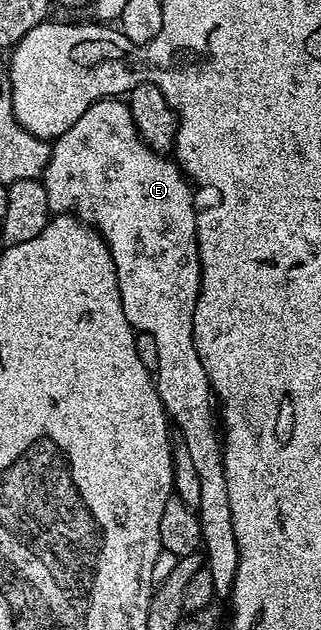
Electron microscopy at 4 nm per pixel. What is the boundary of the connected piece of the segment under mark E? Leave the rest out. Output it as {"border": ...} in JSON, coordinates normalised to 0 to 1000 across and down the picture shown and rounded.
{"border":[[[368,154],[305,157],[262,179],[262,186],[249,186],[249,192],[237,192],[237,198],[224,198],[224,205],[202,208],[184,221],[165,222],[156,237],[156,254],[143,257],[143,268],[131,273],[125,286],[146,300],[150,325],[156,327],[159,337],[227,338],[240,341],[259,354],[287,356],[293,365],[318,375],[318,381],[330,384],[330,392],[340,395],[343,406],[355,416],[374,471],[380,473],[386,497],[399,503],[405,517],[417,521],[421,527],[445,532],[467,532],[474,541],[486,541],[486,560],[492,562],[486,613],[492,617],[492,629],[505,638],[508,649],[517,651],[526,670],[548,679],[551,692],[558,687],[567,694],[567,697],[561,697],[564,708],[579,710],[589,722],[598,725],[598,738],[611,744],[611,757],[623,763],[623,802],[611,810],[617,814],[617,825],[623,827],[623,840],[629,841],[636,900],[639,905],[660,910],[660,929],[667,930],[670,946],[713,946],[723,929],[729,927],[729,917],[735,916],[741,867],[735,865],[735,846],[723,840],[723,808],[710,803],[710,763],[698,757],[685,695],[679,697],[679,684],[667,679],[667,652],[654,648],[654,633],[660,640],[654,600],[636,592],[636,579],[623,579],[623,567],[611,560],[611,548],[604,546],[604,492],[611,490],[611,478],[617,476],[617,460],[629,451],[629,416],[617,406],[617,335],[611,333],[611,327],[604,329],[607,298],[598,295],[595,286],[583,283],[567,267],[555,263],[539,251],[520,249],[508,241],[477,240],[477,237],[433,217],[424,198],[411,192],[402,162],[383,160]]]}

